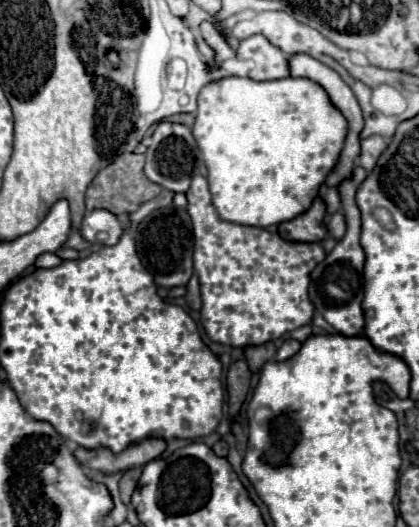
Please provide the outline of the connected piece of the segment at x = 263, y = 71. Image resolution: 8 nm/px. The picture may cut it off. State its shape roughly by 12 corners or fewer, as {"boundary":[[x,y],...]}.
{"boundary":[[263,35],[239,43],[255,81],[289,77],[287,55]]}

